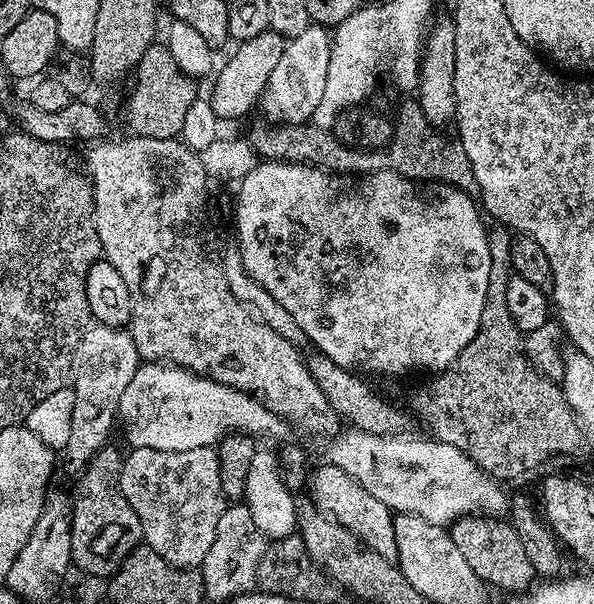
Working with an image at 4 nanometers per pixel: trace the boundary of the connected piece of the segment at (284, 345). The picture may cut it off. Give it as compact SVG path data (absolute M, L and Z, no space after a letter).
M128 135L125 141L108 140L101 140L89 148L92 150L88 153L88 169L86 168L86 173L92 182L94 190L92 198L96 204L96 226L98 227L98 239L100 240L103 256L116 268L118 275L122 275L122 279L126 279L126 287L130 287L130 303L132 304L130 332L141 358L145 362L163 361L170 365L180 365L183 369L188 369L192 373L201 373L204 377L214 379L223 385L240 389L243 393L259 395L264 404L274 410L279 417L284 418L293 426L301 425L308 433L335 435L341 432L342 418L326 401L326 396L322 395L321 388L318 387L313 376L310 375L305 361L305 354L297 346L292 345L286 339L282 339L282 335L278 335L278 331L270 331L270 327L266 327L261 323L252 310L246 308L242 303L238 303L238 299L234 299L234 294L230 291L230 286L226 284L224 266L218 256L218 249L216 253L215 247L212 246L212 233L208 230L208 213L204 210L208 205L210 178L206 171L203 170L202 163L197 157L197 150L188 148L182 140L175 137L170 139L150 139L149 137Z

